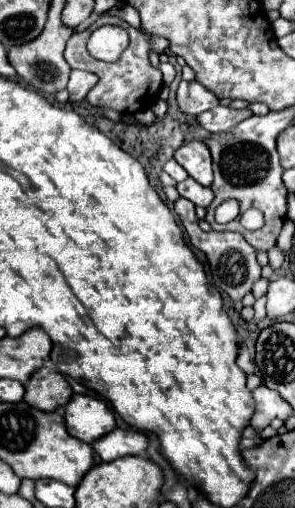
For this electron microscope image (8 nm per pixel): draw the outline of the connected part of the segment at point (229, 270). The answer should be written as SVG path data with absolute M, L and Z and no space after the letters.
M179 198L175 202L175 212L177 212L181 224L185 226L187 234L189 234L189 242L207 256L213 284L219 290L225 290L231 300L241 300L245 294L249 294L253 282L261 278L261 266L257 262L255 248L249 246L245 242L245 238L241 234L237 234L237 232L203 232L199 228L199 224L197 224L195 206L189 204L189 200L185 200L185 198Z

